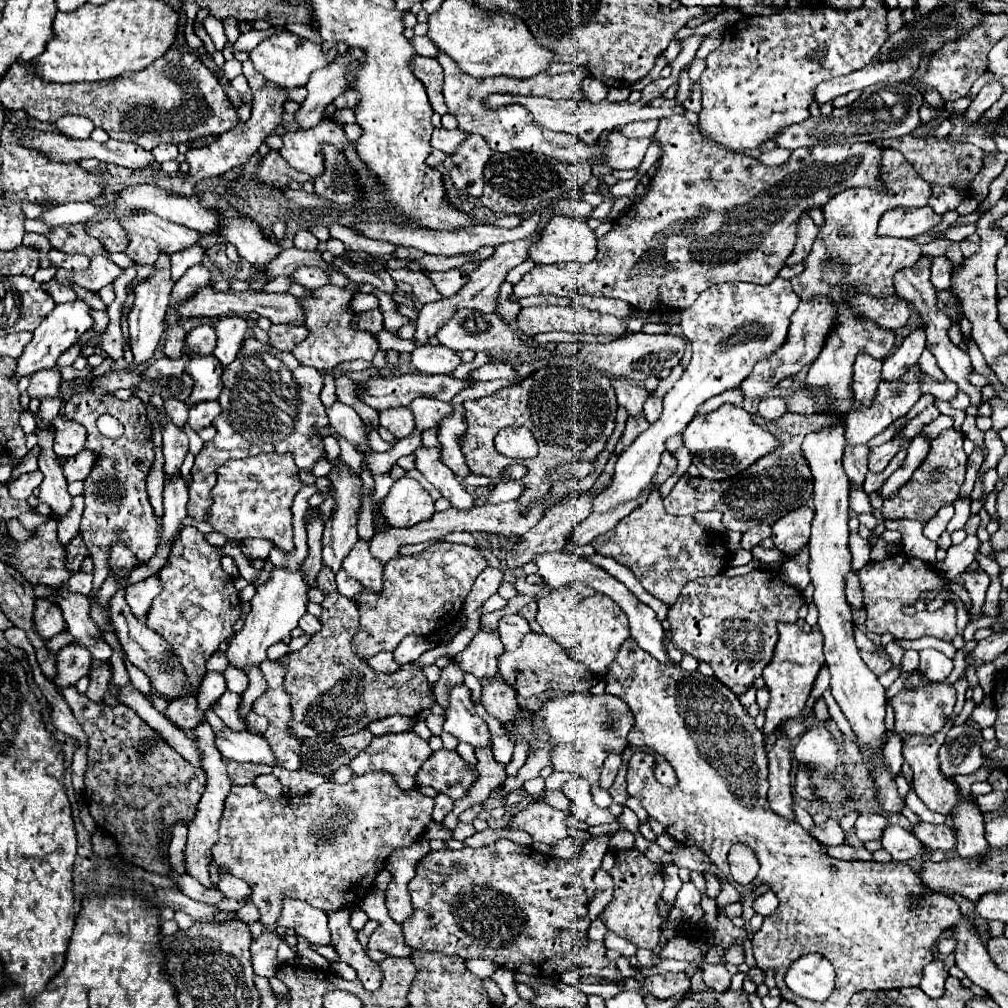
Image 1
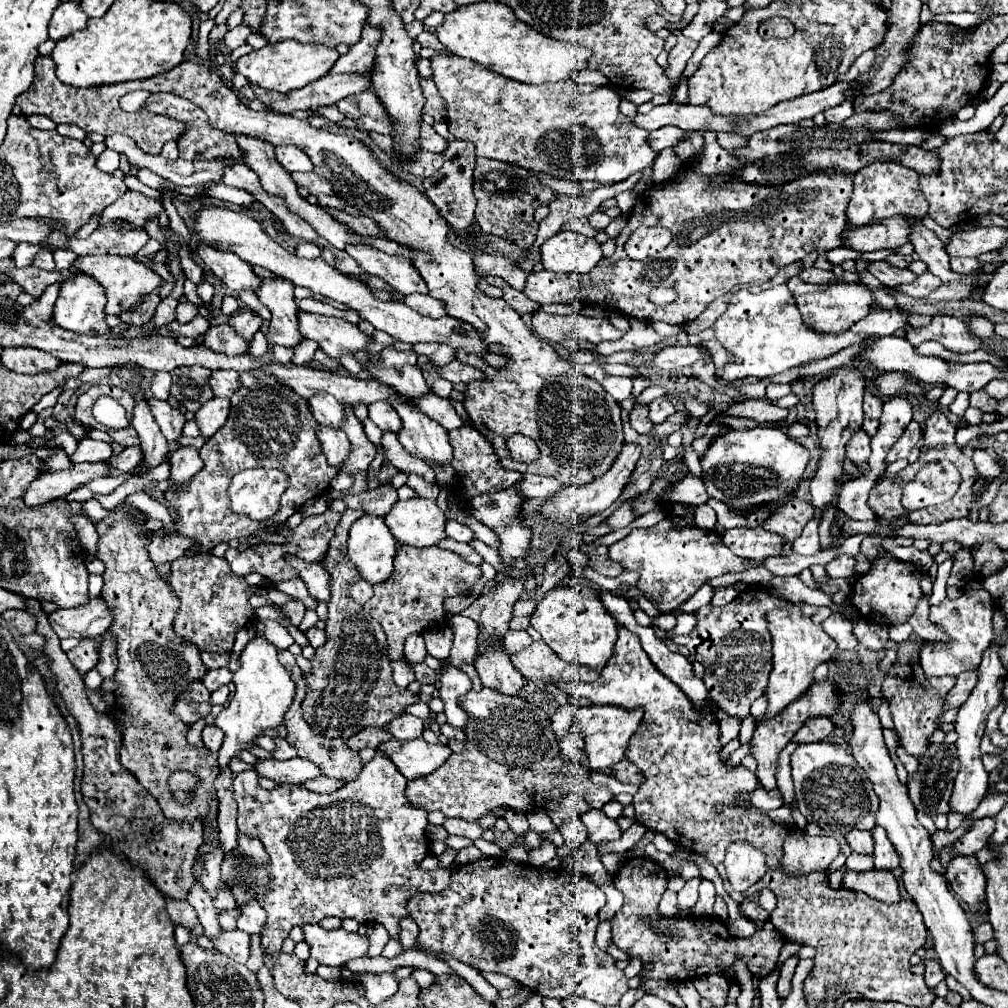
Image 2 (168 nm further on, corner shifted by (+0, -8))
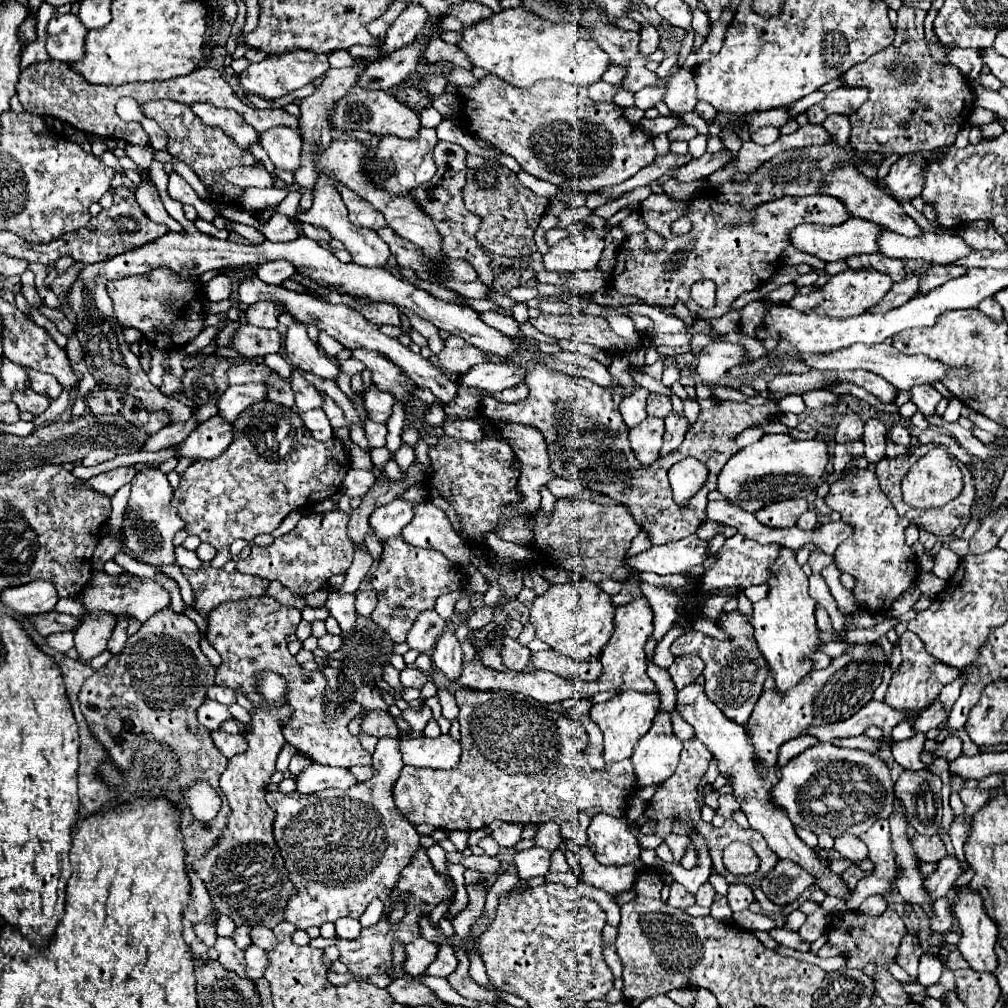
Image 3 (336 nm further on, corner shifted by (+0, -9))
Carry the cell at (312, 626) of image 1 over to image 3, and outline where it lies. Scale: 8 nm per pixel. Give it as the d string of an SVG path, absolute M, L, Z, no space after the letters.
M323 635L321 639L319 639L319 647L323 649L323 651L329 651L329 653L333 653L333 651L337 651L339 647L341 647L341 637L339 635Z

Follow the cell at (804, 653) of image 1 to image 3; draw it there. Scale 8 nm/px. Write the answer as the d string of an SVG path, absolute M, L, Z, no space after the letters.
M783 547L775 567L771 569L771 579L767 581L769 595L763 601L753 605L753 627L755 639L759 643L759 651L769 663L777 689L785 693L795 687L811 669L813 661L809 655L819 651L823 641L819 639L819 629L815 625L815 599L809 595L807 575L795 561L795 551Z

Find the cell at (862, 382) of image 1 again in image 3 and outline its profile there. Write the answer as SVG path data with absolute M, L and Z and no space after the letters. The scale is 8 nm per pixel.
M873 417L865 423L863 443L865 443L865 459L869 463L877 463L877 459L885 457L885 445L887 445L885 433L887 433L887 427L879 419Z

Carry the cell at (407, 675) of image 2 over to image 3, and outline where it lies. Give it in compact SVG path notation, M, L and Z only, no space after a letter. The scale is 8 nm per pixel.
M405 667L405 669L401 671L401 685L403 685L403 687L421 689L425 681L427 681L427 675L421 673L417 667Z

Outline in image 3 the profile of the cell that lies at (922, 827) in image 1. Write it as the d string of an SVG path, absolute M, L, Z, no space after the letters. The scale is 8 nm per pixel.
M971 885L957 887L955 897L953 897L953 915L961 927L961 939L957 943L957 949L961 951L961 955L969 961L969 965L975 971L991 971L993 973L997 967L997 955L993 951L993 945L997 941L997 927L987 917L985 907L983 907L983 897L979 895L979 891L975 891Z

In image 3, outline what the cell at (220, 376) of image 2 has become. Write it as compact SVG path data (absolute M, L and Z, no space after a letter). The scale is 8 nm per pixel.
M259 363L257 367L253 365L231 365L227 369L227 379L229 385L243 385L243 383L259 383L267 379L269 367L265 363Z

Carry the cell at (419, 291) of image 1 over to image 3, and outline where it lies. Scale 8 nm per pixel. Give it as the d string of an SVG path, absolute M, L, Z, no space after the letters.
M319 175L317 183L315 183L315 187L313 187L313 191L315 191L313 207L307 209L307 211L303 211L303 213L299 213L297 219L303 221L303 223L311 223L311 225L315 225L315 227L327 229L327 231L331 233L331 237L339 239L339 241L345 245L345 249L347 249L347 251L351 253L351 257L353 257L353 263L363 265L363 267L381 267L381 269L391 271L391 273L397 271L403 281L417 285L417 283L419 283L419 275L417 275L413 269L409 269L409 267L399 267L399 265L395 265L395 267L389 267L389 265L387 265L387 259L391 257L391 249L389 249L389 245L387 245L375 231L371 231L371 229L359 229L359 227L355 227L355 225L347 219L347 207L345 207L343 201L339 199L339 193L335 191L335 183L337 183L337 181L331 179L331 177L327 177L327 175Z

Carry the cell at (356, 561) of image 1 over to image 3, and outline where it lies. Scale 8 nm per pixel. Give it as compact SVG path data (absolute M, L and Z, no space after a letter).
M395 499L373 511L373 515L369 517L369 527L371 527L371 533L379 539L379 543L385 543L387 539L401 533L401 529L413 517L411 507L413 507L411 503Z

